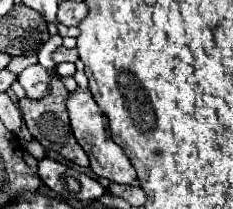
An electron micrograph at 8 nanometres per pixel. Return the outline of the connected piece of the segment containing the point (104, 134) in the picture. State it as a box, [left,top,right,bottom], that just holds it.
[67,91,137,185]

